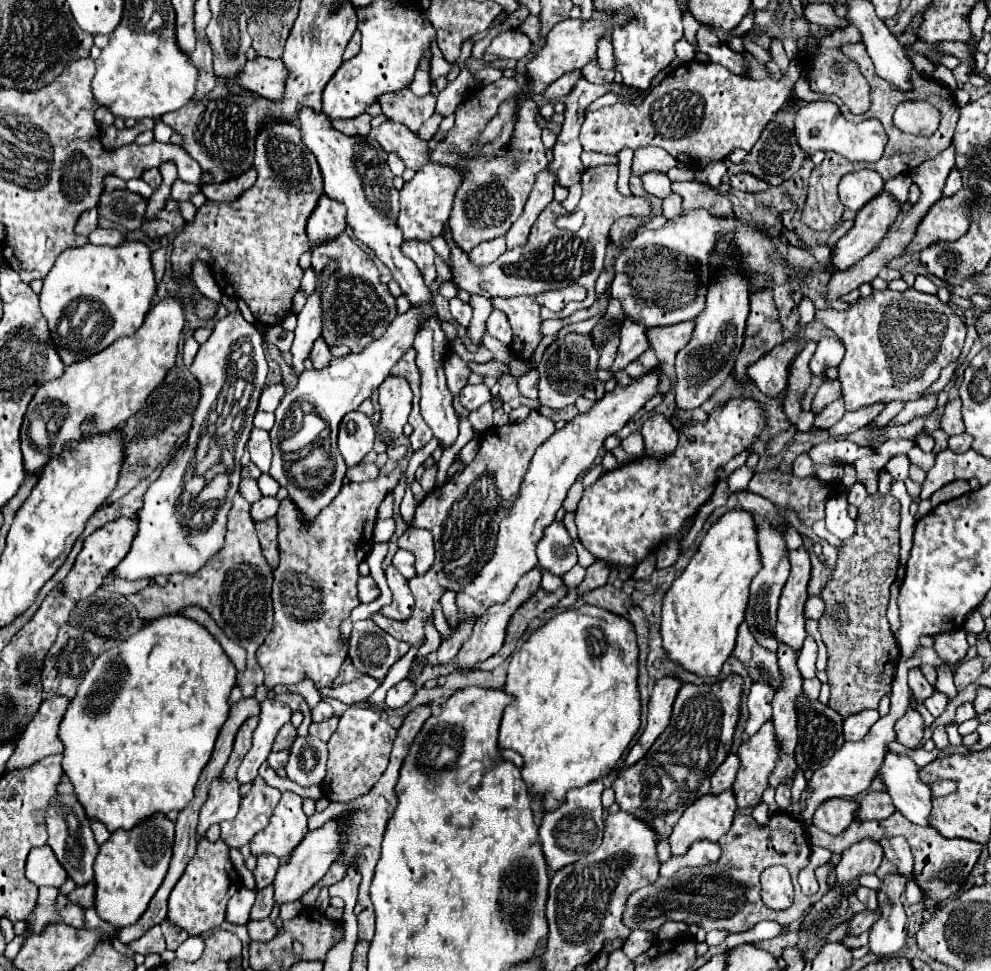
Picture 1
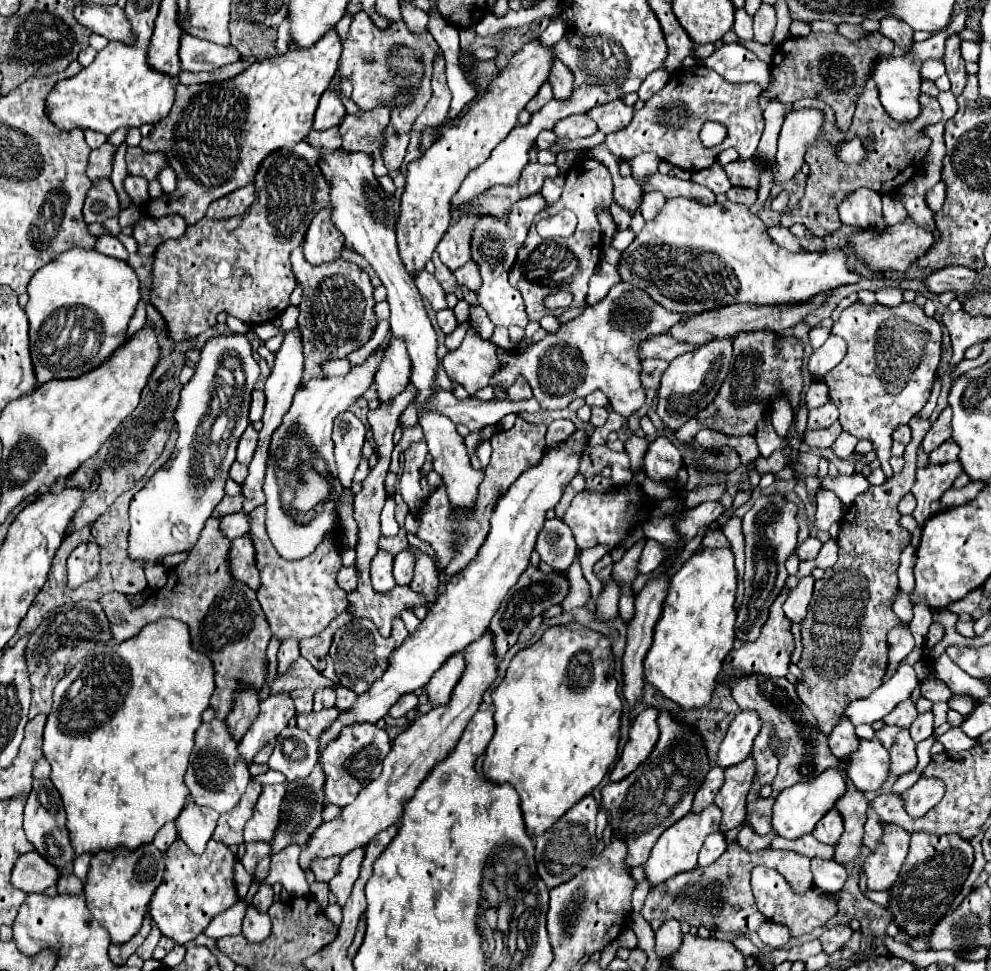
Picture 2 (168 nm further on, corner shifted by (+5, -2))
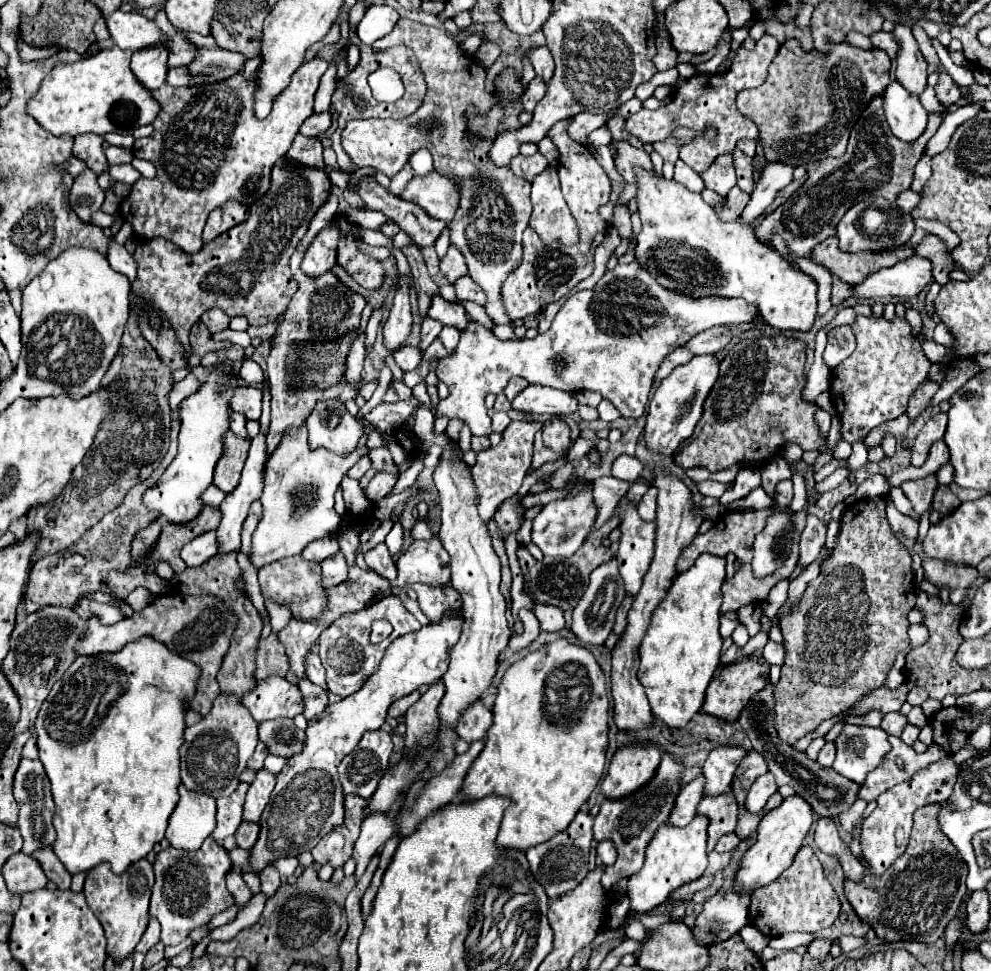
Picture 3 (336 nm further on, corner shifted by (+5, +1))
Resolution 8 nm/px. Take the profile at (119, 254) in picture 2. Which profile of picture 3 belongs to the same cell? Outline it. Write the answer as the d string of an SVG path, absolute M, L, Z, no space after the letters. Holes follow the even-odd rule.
M110 240L110 250L108 250L108 256L106 258L108 258L110 266L116 272L128 276L130 282L136 278L136 262L134 262L132 254L124 246L118 246L114 240Z

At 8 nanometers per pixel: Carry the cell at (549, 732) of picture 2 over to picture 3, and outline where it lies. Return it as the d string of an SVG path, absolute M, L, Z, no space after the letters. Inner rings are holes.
M564 638L554 640L552 644L542 646L536 652L530 652L526 658L512 664L498 684L498 696L496 704L492 708L494 722L486 734L486 746L480 752L480 758L472 764L468 774L464 776L464 786L460 790L460 796L464 802L474 802L478 798L484 798L488 794L498 794L510 798L510 806L504 812L500 832L496 836L496 846L500 850L522 850L526 852L532 846L538 846L542 842L548 842L554 834L568 828L568 824L574 820L582 804L590 798L592 790L596 788L600 776L603 775L606 765L606 751L608 748L608 719L609 719L609 693L604 674L597 664L590 650L582 646L574 646L566 642ZM580 660L580 666L586 668L590 678L590 700L584 705L580 720L574 722L574 726L564 724L550 724L544 714L544 682L546 676L566 662Z

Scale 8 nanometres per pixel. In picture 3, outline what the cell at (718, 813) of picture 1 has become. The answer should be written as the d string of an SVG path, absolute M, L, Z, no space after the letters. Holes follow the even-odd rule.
M698 816L684 828L660 826L660 830L656 832L656 838L652 838L646 850L646 860L642 870L628 880L626 894L630 898L632 912L638 912L638 914L650 912L652 908L660 906L676 888L690 884L704 874L708 866L708 854L704 850L706 826L708 822L704 822L704 818L698 818Z

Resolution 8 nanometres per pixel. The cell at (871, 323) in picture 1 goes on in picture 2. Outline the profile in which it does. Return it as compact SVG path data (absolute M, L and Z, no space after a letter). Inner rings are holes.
M856 301L842 311L832 333L846 341L848 353L824 377L824 383L830 389L830 401L840 411L844 431L858 439L874 441L880 466L890 479L893 475L889 464L890 435L898 425L908 423L930 397L942 347L942 323L928 317L914 301L904 301L896 307Z

